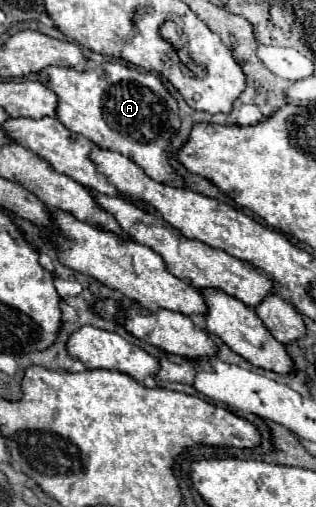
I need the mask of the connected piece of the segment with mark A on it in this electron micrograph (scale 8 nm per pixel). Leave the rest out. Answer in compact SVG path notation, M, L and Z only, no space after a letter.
M107 62L85 72L49 66L39 74L39 78L59 96L57 118L71 132L89 138L103 150L113 150L127 156L155 182L177 188L185 186L183 178L169 164L167 154L171 138L179 130L179 106L157 74L143 74L143 70L127 64Z

